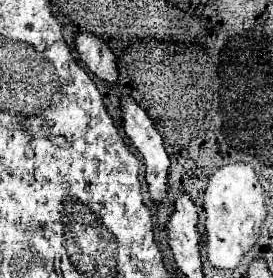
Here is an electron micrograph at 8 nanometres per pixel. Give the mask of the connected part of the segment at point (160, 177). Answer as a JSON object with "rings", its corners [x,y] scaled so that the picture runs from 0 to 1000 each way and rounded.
{"rings":[[[440,342],[440,421],[462,464],[462,486],[520,558],[535,586],[535,651],[564,723],[601,716],[608,687],[608,622],[623,601],[623,572],[601,543],[593,493],[579,486],[557,428],[535,399],[498,378],[476,342]]]}

